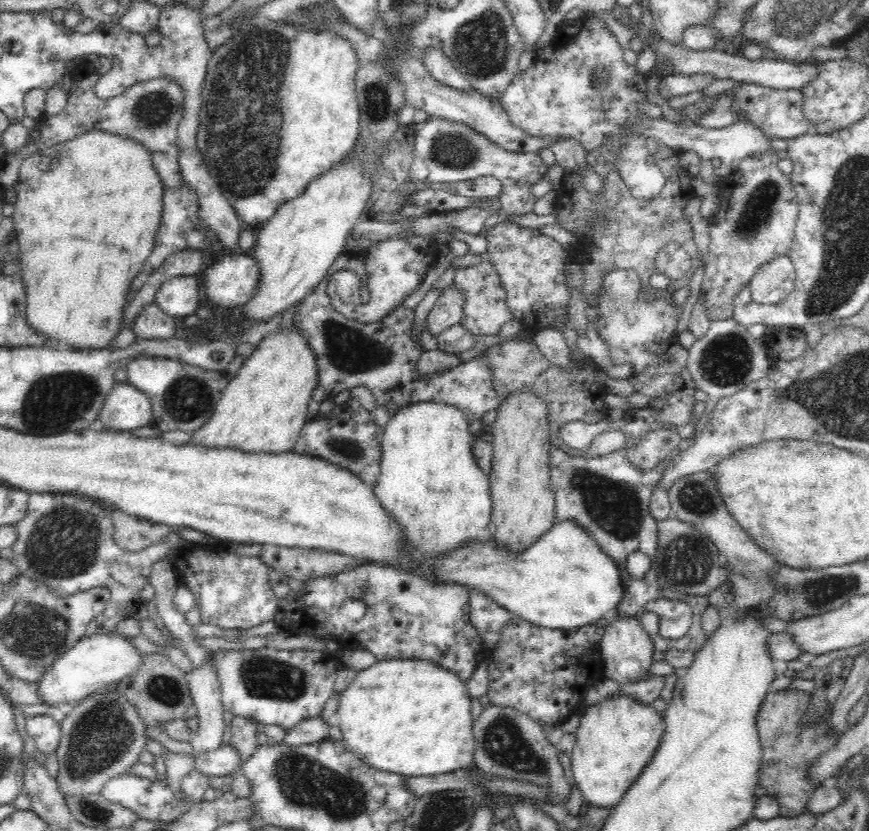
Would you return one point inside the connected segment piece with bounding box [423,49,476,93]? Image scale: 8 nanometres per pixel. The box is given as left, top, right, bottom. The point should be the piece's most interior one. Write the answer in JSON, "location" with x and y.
{"location":[439,66]}

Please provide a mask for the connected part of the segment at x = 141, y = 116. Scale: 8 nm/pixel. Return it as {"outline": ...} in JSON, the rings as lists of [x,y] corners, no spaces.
{"outline":[[[82,62],[80,76],[72,77],[73,85],[67,94],[68,104],[56,116],[44,115],[40,134],[40,145],[52,147],[70,141],[90,130],[100,129],[144,145],[151,152],[155,170],[160,175],[165,189],[178,188],[184,182],[179,166],[178,126],[184,118],[184,94],[180,84],[169,76],[160,76],[149,81],[136,83],[126,92],[101,100],[96,93],[96,84],[100,76],[88,74],[90,63]]]}

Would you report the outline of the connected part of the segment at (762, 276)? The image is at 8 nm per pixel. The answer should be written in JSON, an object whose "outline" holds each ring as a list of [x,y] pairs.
{"outline":[[[788,254],[764,262],[750,279],[751,300],[775,305],[786,300],[795,289],[795,266]]]}

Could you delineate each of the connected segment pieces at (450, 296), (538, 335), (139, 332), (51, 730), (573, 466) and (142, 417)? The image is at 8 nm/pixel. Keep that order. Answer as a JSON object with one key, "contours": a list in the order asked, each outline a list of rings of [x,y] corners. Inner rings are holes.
{"contours":[[[[455,283],[441,291],[438,300],[427,316],[427,327],[432,334],[440,334],[446,328],[461,322],[466,294]]],[[[544,328],[532,332],[531,340],[554,365],[567,369],[569,367],[569,346],[559,328]]],[[[152,301],[136,314],[132,327],[138,339],[171,339],[176,330],[175,324],[174,317]]],[[[28,716],[25,718],[27,734],[34,739],[36,748],[48,755],[56,750],[60,742],[61,726],[50,716]]],[[[646,406],[626,410],[625,416],[616,420],[614,428],[622,431],[627,438],[624,448],[599,457],[572,457],[560,448],[550,444],[549,465],[551,470],[551,489],[555,496],[554,523],[565,520],[576,521],[590,537],[596,541],[602,552],[614,559],[614,563],[623,569],[624,560],[634,550],[644,552],[652,559],[657,555],[658,520],[650,510],[650,501],[654,489],[658,488],[665,468],[680,452],[671,450],[667,457],[652,470],[642,470],[634,466],[628,458],[629,448],[640,444],[652,431],[651,424],[656,422],[661,410]]],[[[117,382],[105,395],[97,425],[115,430],[134,430],[150,425],[152,407],[150,399],[132,384]]]]}

